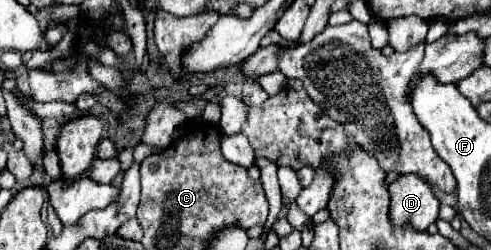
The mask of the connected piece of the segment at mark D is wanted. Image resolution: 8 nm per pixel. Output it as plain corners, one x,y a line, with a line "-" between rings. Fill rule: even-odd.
400,176
388,186
388,194
392,226
410,224
414,230
422,232
438,218
438,198
418,176

